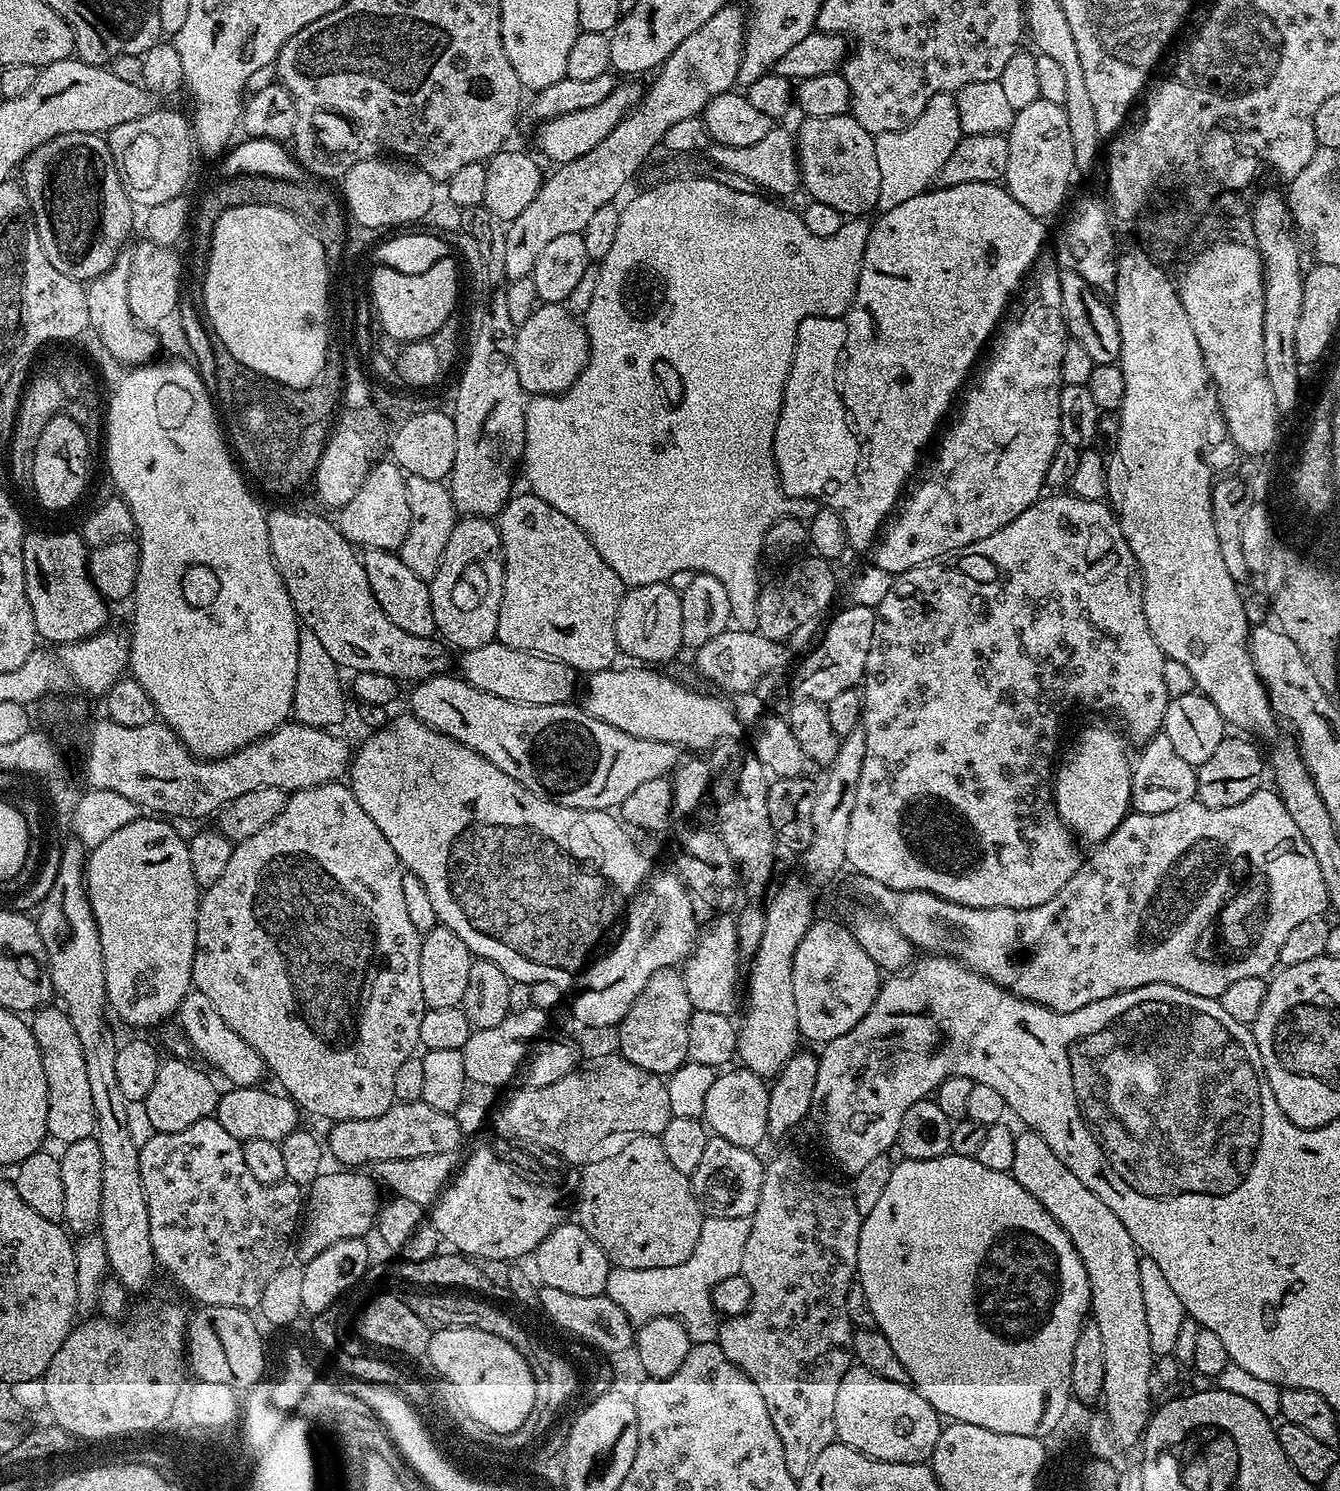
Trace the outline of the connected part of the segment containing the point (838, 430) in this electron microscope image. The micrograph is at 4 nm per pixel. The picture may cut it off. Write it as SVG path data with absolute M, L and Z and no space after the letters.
M811 316L798 326L772 447L780 491L805 502L824 496L820 501L829 508L837 505L835 491L846 489L847 481L856 474L862 459L861 441L850 427L850 417L838 387L847 329L847 323L839 316Z

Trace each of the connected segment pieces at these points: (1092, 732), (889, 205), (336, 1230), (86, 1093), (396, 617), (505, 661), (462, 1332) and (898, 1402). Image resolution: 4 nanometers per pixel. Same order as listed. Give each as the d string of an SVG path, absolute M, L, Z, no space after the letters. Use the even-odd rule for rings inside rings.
M1092 724L1082 729L1080 737L1069 746L1068 753L1059 757L1054 772L1054 799L1058 814L1073 836L1088 846L1105 840L1130 811L1132 760L1130 752L1128 756L1129 745L1125 737L1117 732L1108 724Z
M943 92L930 98L926 110L922 110L922 114L918 114L910 126L876 137L878 174L882 174L882 186L878 194L879 211L889 212L894 210L894 206L902 206L906 198L929 191L938 170L946 166L946 158L954 154L954 146L958 146L961 135L959 99L951 92Z
M358 1170L336 1171L340 1172L322 1172L307 1189L304 1217L296 1242L299 1263L312 1261L334 1242L361 1239L375 1225L380 1209L379 1185L371 1175Z
M52 1007L37 1008L30 1023L34 1042L38 1042L38 1050L42 1054L42 1066L46 1074L48 1136L61 1140L61 1145L67 1146L93 1135L96 1119L94 1102L90 1098L90 1085L86 1079L86 1061L82 1059L82 1042L78 1042L78 1034L74 1026L70 1026L70 1018L63 1007Z
M364 548L362 561L370 590L374 592L378 606L385 611L386 617L409 634L431 637L436 632L436 623L430 602L429 581L418 578L418 574L414 574L414 570L410 570L410 566L406 566L395 551L387 548Z
M499 642L469 648L461 656L464 657L460 660L458 672L462 679L478 690L486 690L486 694L494 694L494 698L506 698L506 702L522 702L534 706L567 704L576 692L576 669L553 656L514 650Z
M444 1328L431 1333L427 1363L436 1367L436 1376L454 1386L470 1417L489 1433L510 1433L518 1430L531 1412L535 1400L535 1380L526 1358L510 1342L498 1338L498 1334L486 1334L477 1328Z
M853 1366L846 1370L842 1382L838 1382L838 1398L834 1398L834 1422L836 1440L868 1456L871 1460L885 1460L895 1464L923 1464L931 1461L932 1451L940 1437L942 1417L939 1412L918 1394L911 1383L890 1382L890 1378L878 1378L870 1370Z

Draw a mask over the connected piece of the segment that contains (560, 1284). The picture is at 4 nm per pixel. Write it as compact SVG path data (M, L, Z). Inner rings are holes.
M565 1222L559 1224L553 1232L536 1247L534 1261L536 1260L535 1275L540 1275L539 1283L545 1288L563 1290L565 1294L582 1294L583 1296L603 1296L606 1278L610 1271L608 1255L586 1234L586 1230L578 1222Z

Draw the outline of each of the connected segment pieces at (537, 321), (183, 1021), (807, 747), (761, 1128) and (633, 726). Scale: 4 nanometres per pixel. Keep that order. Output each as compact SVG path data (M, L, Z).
M539 303L515 336L515 369L527 395L560 395L573 385L588 364L589 338L567 305Z
M189 990L180 1003L179 1016L180 1028L184 1031L189 1046L205 1060L203 1063L209 1069L217 1068L229 1080L229 1085L237 1088L255 1088L263 1081L260 1079L266 1076L266 1069L258 1050L254 1050L254 1046L250 1046L246 1038L238 1038L238 1034L234 1034L234 1030L230 1030L230 1026L222 1022L218 1010L214 1010L214 1005L210 1003L210 998L206 998L206 994Z
M861 604L847 607L829 622L828 629L823 629L818 643L804 657L809 656L797 666L796 673L790 676L790 688L795 699L786 713L786 719L800 749L820 770L826 770L834 758L838 758L838 746L842 739L834 734L830 714L825 706L830 698L842 694L842 690L857 687L863 681L866 654L870 654L870 642L874 638L875 611Z
M734 1066L717 1075L709 1093L706 1094L705 1105L703 1106L703 1120L709 1131L713 1135L726 1138L736 1146L743 1148L759 1149L763 1140L767 1139L767 1120L768 1120L768 1100L769 1085L763 1077L754 1074L748 1068L743 1066Z
M613 666L587 677L588 689L584 692L582 707L588 715L606 722L617 730L626 730L634 738L650 738L654 742L670 742L681 749L705 748L711 750L717 744L736 738L742 732L740 719L733 705L719 695L707 696L695 692L652 666Z

